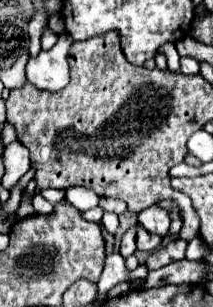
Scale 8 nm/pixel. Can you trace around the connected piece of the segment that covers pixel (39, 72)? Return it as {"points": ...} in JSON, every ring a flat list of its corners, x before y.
{"points":[[68,33,58,35,58,43,50,51,40,51,26,63,26,79,40,91,60,91,68,85,68,49,72,45]]}

